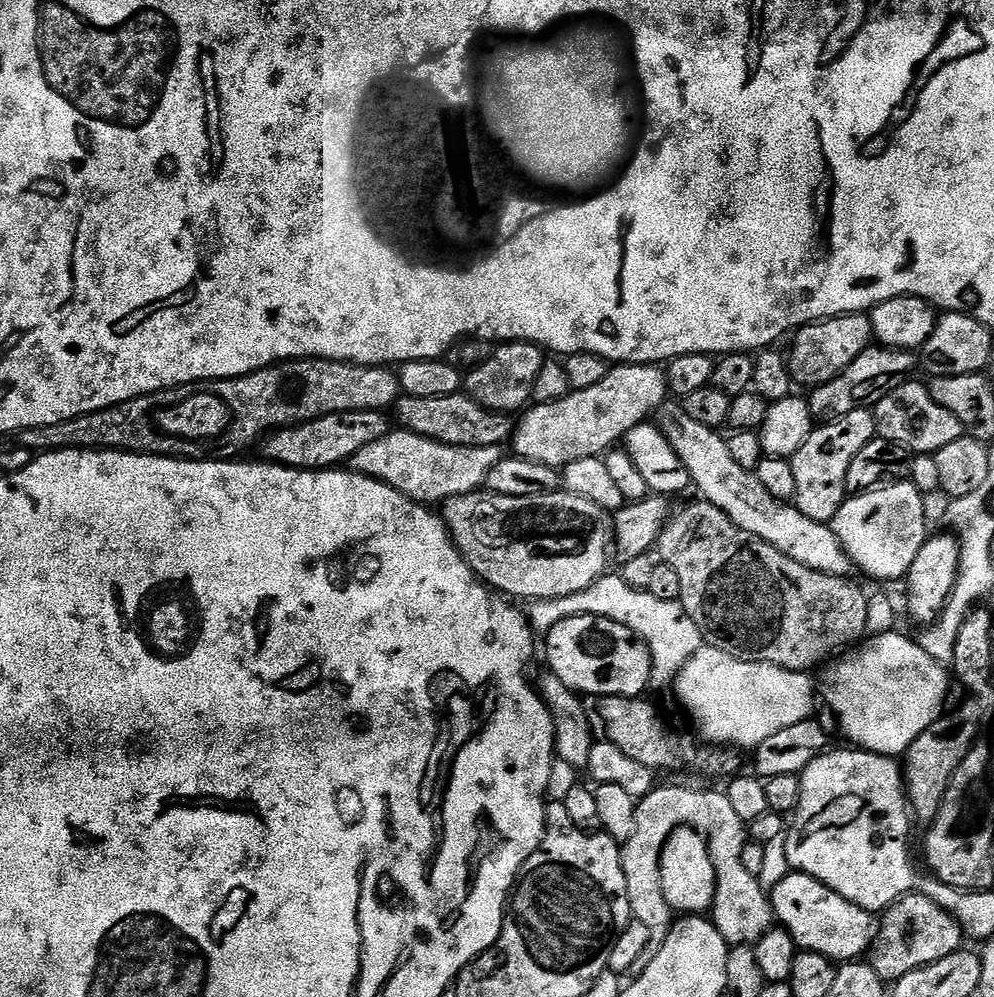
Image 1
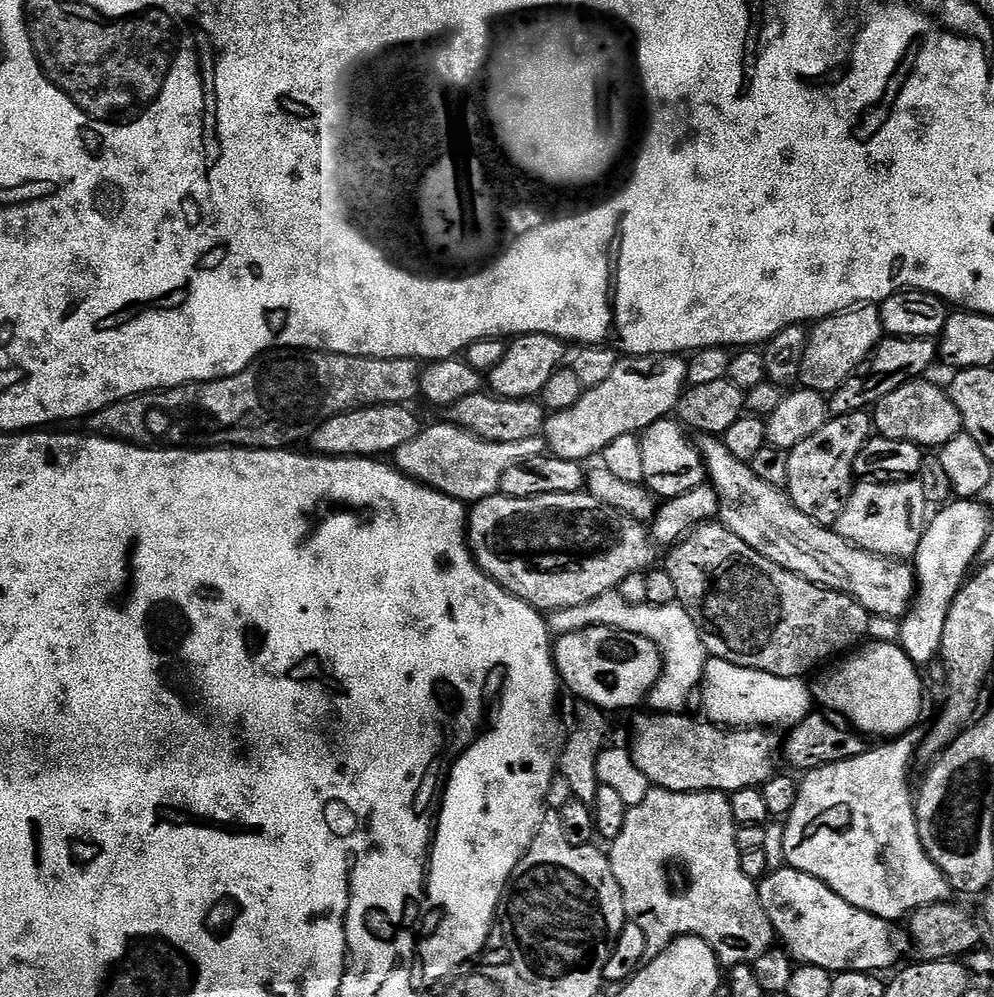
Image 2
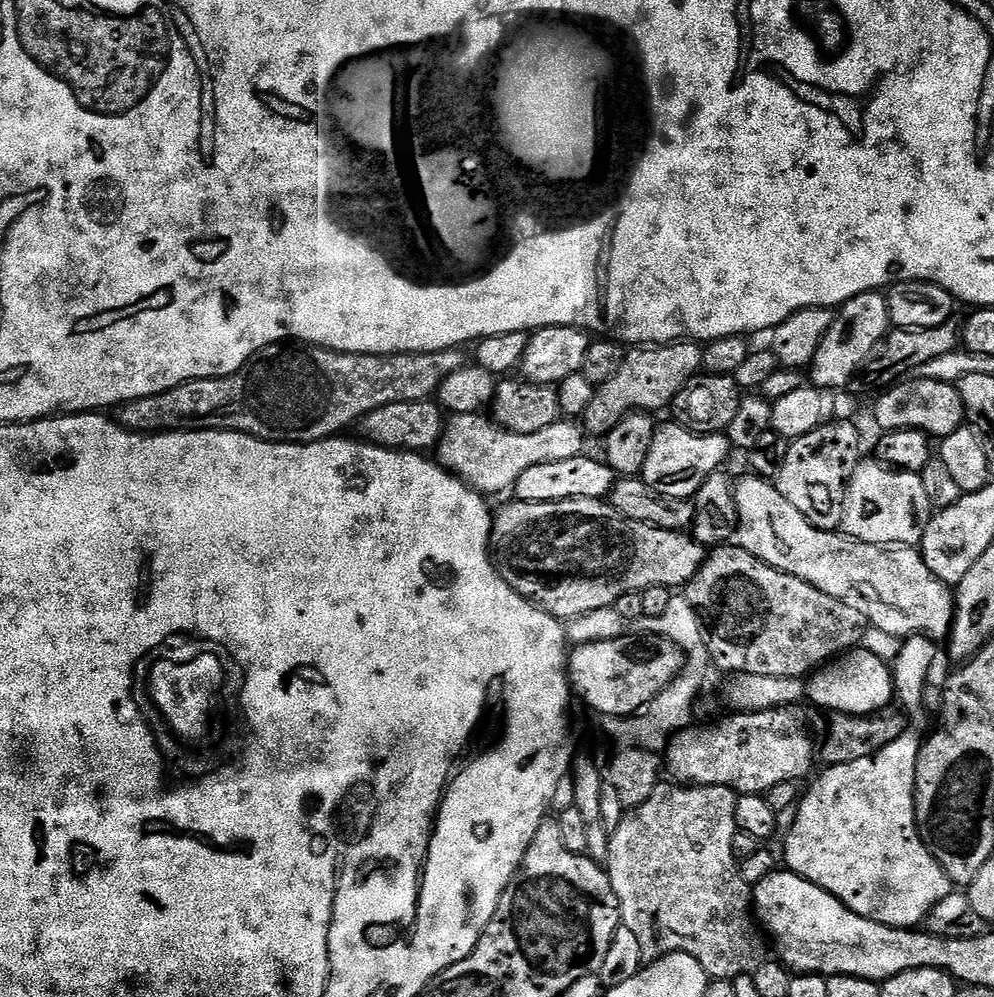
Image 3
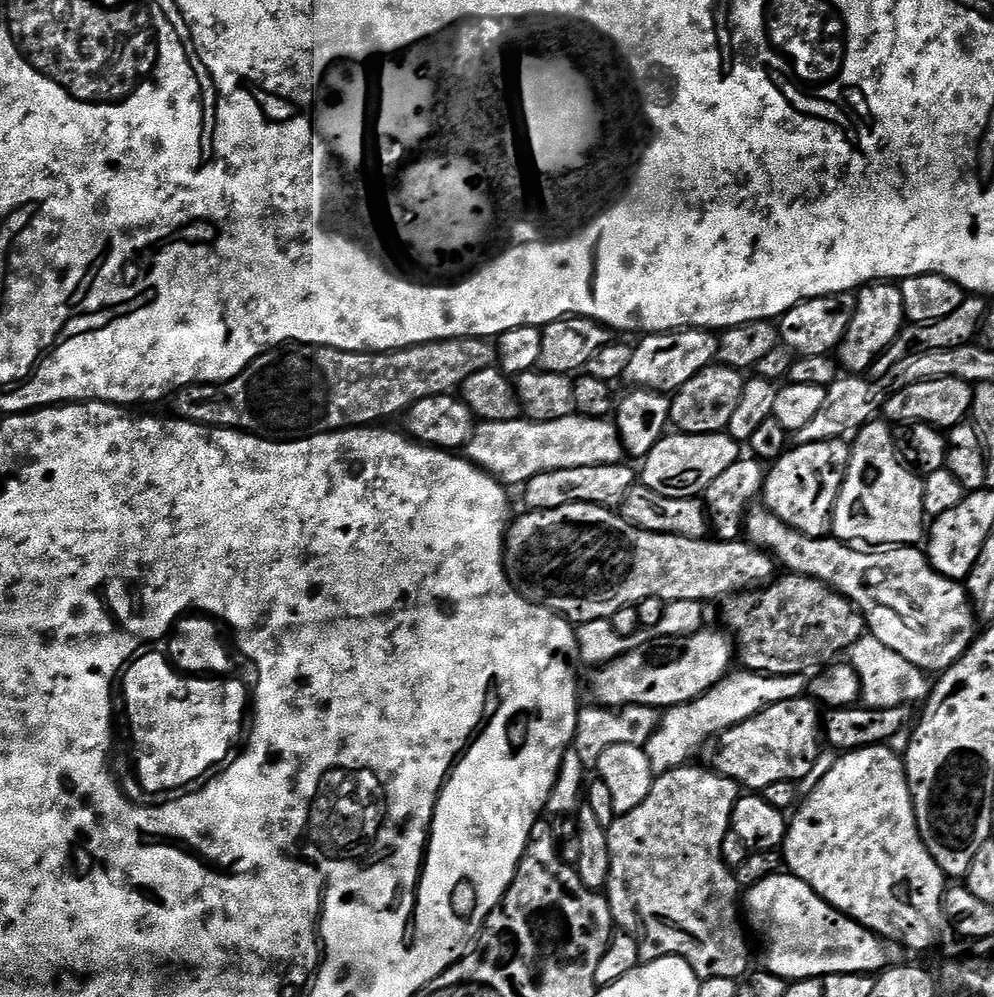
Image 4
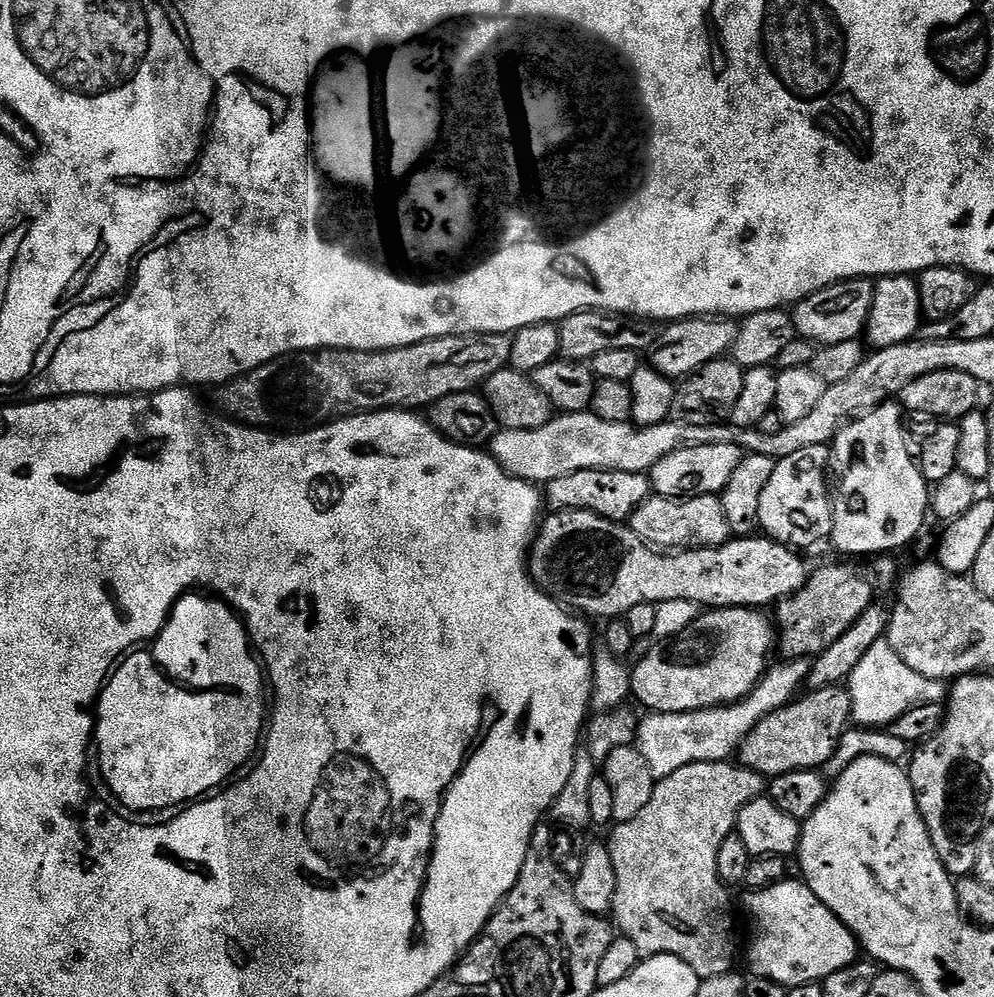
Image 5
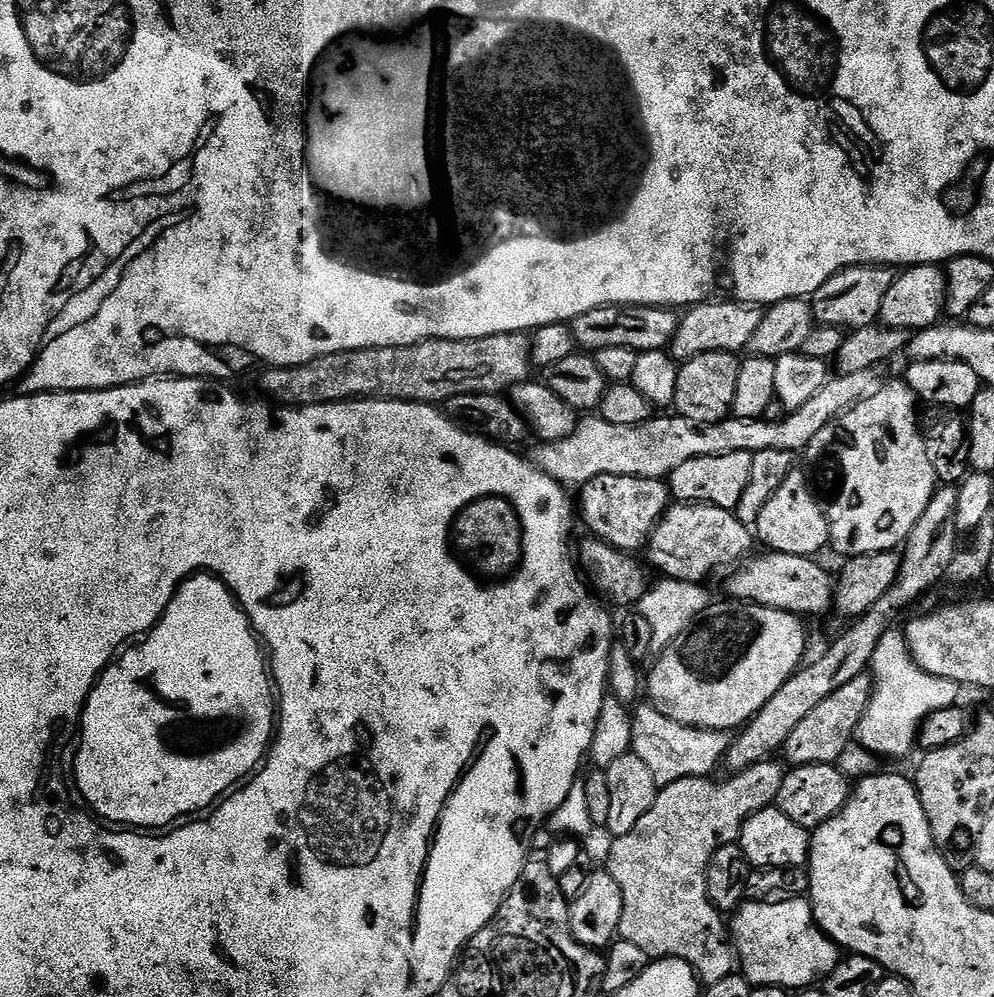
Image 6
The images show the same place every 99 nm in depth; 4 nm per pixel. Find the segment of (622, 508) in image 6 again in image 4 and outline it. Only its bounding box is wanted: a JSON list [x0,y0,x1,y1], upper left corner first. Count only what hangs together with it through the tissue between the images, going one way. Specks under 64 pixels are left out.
[523,462,638,510]

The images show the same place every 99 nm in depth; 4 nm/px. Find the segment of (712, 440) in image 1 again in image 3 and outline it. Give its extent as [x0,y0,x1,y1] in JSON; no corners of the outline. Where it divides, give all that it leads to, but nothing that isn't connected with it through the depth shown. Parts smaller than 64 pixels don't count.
[735,474,956,642]

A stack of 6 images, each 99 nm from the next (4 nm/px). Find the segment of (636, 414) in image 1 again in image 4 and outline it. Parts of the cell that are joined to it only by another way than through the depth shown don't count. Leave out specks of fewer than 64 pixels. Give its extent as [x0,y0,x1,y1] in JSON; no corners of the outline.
[624,328,720,394]

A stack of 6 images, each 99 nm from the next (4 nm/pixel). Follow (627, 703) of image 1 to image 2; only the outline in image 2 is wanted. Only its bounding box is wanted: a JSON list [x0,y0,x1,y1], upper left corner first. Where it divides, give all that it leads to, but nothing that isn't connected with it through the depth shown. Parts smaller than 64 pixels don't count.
[630,711,782,794]

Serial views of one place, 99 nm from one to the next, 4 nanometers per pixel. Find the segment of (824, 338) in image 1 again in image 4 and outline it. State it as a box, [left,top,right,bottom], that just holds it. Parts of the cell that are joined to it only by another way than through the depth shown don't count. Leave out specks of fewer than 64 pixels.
[838,282,905,374]

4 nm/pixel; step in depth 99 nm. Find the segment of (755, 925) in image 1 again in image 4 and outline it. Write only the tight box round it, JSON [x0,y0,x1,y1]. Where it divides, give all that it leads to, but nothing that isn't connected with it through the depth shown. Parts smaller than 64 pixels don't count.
[606,766,748,980]

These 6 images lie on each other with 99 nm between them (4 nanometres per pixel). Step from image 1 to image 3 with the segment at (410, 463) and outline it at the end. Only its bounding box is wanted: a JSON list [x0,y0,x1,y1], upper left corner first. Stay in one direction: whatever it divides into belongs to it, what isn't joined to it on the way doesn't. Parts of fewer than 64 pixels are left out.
[434,412,585,498]

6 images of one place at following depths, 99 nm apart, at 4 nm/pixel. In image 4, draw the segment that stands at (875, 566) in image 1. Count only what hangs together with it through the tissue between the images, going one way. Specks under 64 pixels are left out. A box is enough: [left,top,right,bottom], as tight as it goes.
[831,418,926,546]

